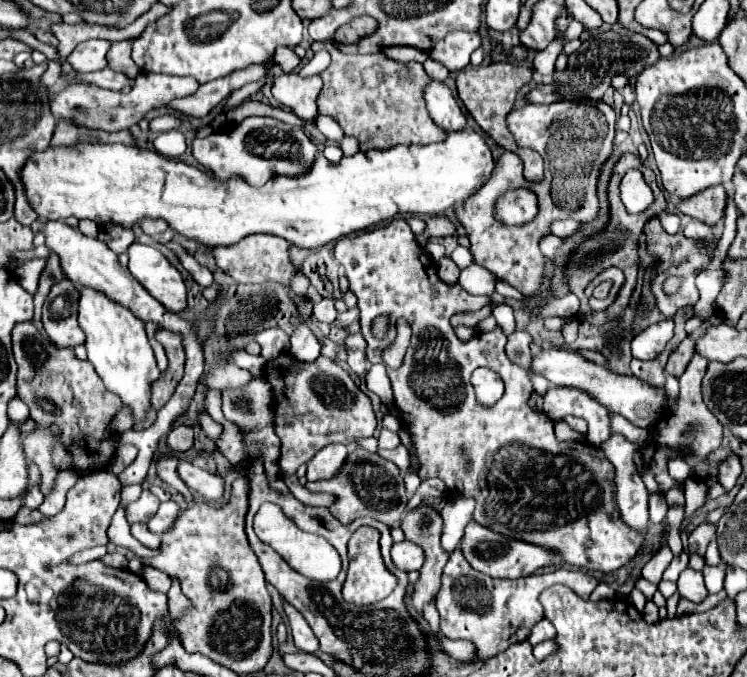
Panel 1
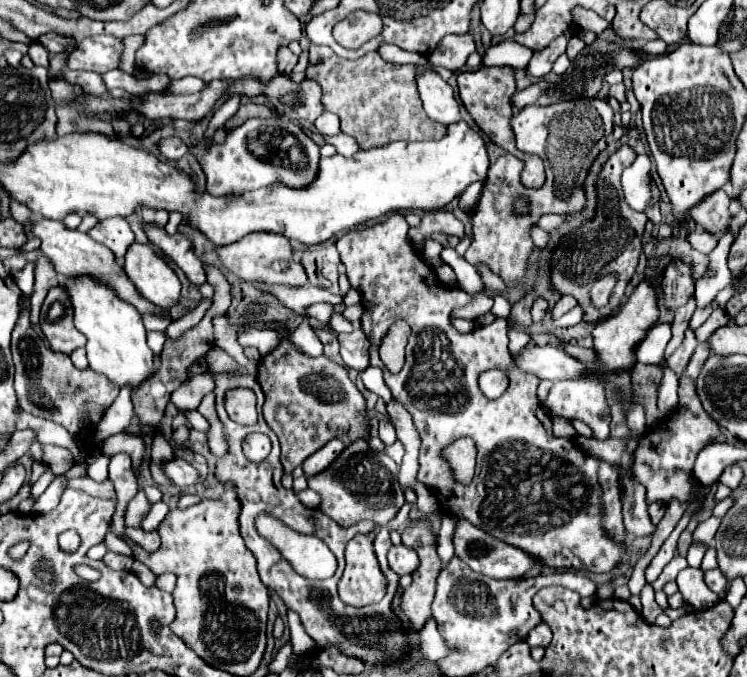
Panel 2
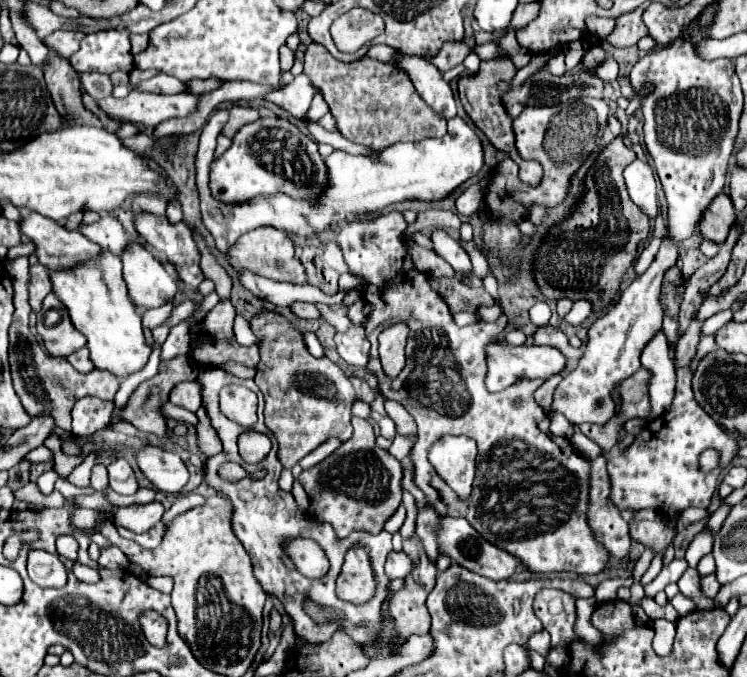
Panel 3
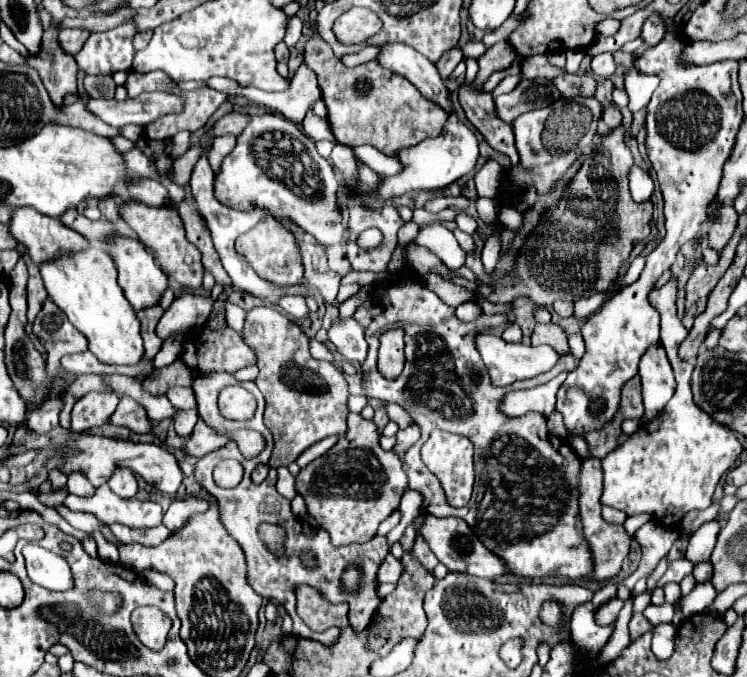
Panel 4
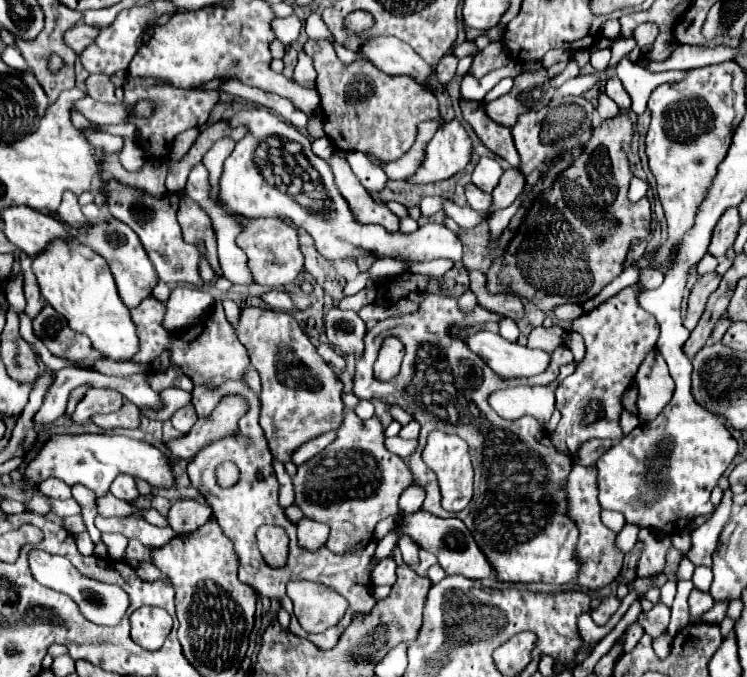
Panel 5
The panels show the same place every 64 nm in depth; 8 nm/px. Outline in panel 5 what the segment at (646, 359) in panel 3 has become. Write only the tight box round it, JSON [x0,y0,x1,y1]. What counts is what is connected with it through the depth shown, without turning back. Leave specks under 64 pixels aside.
[636,350,674,422]

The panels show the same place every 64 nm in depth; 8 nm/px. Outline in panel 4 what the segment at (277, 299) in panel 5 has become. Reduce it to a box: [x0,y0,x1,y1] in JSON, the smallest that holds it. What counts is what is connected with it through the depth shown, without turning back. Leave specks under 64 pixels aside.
[278,296,310,320]

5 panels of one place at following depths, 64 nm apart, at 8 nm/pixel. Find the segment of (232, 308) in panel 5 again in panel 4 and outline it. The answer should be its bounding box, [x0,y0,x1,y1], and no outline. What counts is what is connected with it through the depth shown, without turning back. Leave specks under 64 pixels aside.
[226,304,246,332]

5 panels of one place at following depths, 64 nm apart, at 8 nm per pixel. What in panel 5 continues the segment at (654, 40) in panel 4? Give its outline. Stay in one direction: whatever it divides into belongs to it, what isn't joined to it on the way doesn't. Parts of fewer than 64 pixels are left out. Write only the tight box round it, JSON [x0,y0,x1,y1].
[634,22,658,46]

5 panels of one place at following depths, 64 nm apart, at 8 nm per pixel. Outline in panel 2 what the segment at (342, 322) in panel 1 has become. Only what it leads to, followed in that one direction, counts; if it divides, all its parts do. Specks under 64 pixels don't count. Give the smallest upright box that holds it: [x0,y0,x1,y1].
[342,303,364,324]

